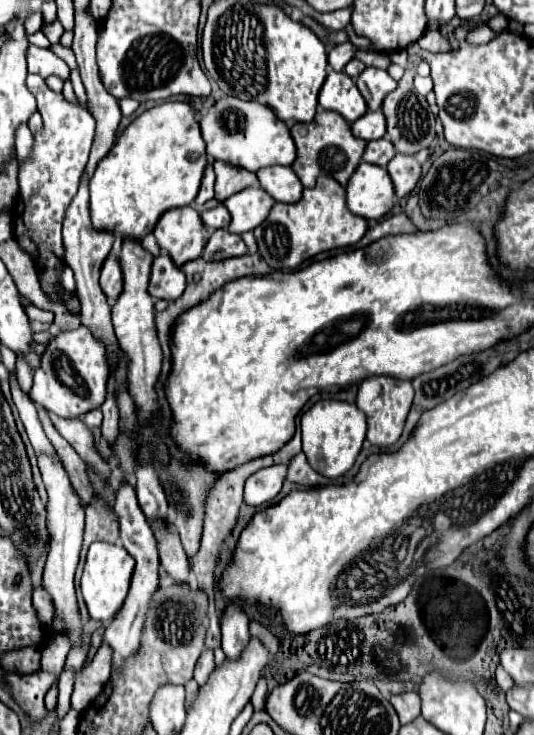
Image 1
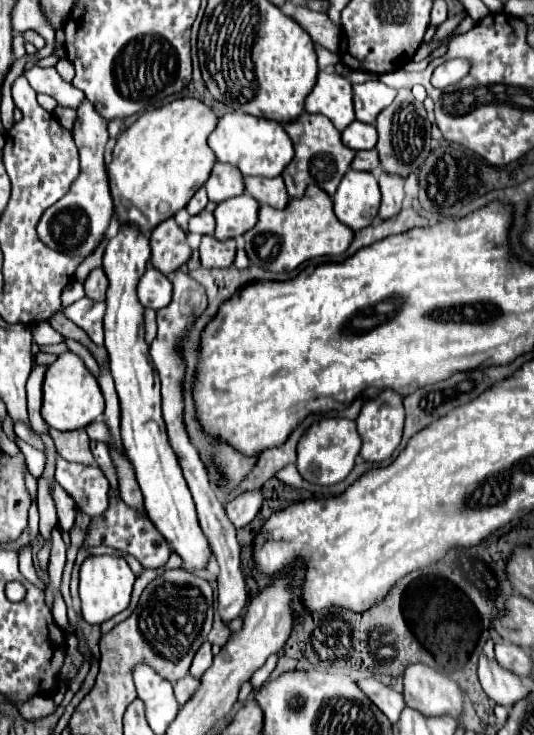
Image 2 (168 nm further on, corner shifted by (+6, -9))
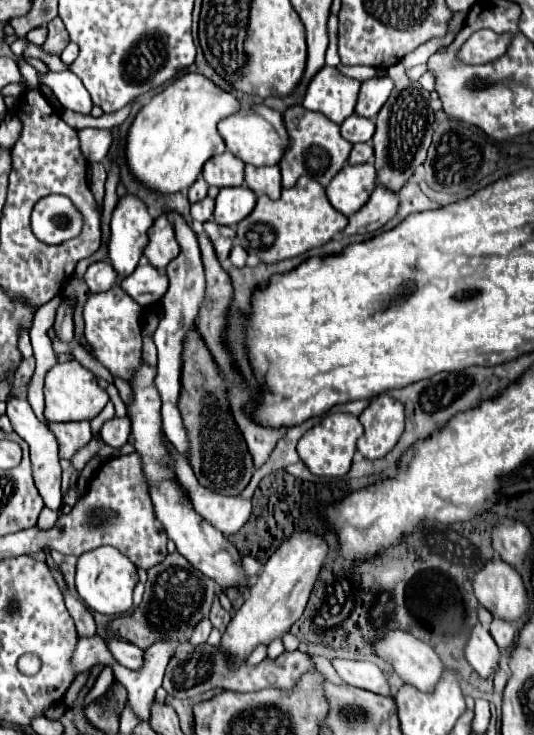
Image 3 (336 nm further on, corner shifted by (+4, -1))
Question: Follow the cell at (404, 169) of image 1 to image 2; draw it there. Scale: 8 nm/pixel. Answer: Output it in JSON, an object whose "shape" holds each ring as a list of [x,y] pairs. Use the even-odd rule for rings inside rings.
{"shape":[[[389,173],[379,175],[379,187],[381,187],[381,195],[383,195],[379,219],[389,219],[401,211],[401,203],[405,197],[403,185],[405,185],[405,179],[399,175],[389,175]]]}

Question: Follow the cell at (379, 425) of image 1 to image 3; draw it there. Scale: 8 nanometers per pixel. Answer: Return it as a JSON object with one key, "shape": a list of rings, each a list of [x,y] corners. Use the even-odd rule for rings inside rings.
{"shape":[[[387,393],[371,399],[371,405],[359,415],[365,427],[363,437],[357,441],[357,449],[367,459],[385,457],[403,433],[403,405]]]}

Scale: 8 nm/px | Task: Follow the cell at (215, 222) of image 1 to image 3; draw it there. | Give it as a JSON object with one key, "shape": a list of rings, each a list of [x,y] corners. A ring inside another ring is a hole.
{"shape":[[[205,197],[201,199],[199,203],[193,203],[191,205],[191,217],[199,223],[205,223],[209,217],[213,215],[213,199],[211,197]]]}

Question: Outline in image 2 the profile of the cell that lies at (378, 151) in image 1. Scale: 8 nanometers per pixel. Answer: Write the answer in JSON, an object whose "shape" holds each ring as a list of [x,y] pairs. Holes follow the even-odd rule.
{"shape":[[[375,149],[369,151],[357,151],[351,169],[355,171],[377,171],[379,169],[379,155]]]}

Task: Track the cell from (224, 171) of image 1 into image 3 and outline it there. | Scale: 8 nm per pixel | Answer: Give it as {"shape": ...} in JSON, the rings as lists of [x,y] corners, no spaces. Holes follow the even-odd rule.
{"shape":[[[225,151],[223,155],[217,155],[205,163],[203,177],[209,185],[215,185],[219,189],[235,187],[235,185],[243,185],[243,167],[245,163],[241,159]]]}

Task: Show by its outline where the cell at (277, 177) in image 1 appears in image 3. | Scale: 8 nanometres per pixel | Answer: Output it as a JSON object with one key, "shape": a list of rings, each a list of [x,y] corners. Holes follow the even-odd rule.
{"shape":[[[245,165],[245,185],[257,195],[279,199],[281,195],[281,173],[279,167],[253,167]]]}

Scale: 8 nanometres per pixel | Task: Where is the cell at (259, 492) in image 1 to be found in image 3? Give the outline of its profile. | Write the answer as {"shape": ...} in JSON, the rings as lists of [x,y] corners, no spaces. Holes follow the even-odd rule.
{"shape":[[[167,447],[173,453],[175,459],[175,469],[177,469],[177,479],[183,481],[183,485],[189,489],[191,493],[191,503],[197,511],[197,515],[201,515],[207,523],[215,525],[215,529],[219,529],[225,537],[237,533],[249,519],[251,515],[251,501],[239,497],[225,497],[213,491],[207,491],[205,487],[201,487],[189,467],[189,463],[179,455],[179,451],[175,451],[175,447]]]}

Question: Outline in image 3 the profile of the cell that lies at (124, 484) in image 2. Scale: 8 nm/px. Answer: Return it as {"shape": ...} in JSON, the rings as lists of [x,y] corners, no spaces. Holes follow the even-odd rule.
{"shape":[[[113,417],[113,419],[105,421],[105,425],[101,427],[101,439],[103,439],[107,445],[113,445],[113,447],[117,447],[117,449],[127,443],[129,433],[131,433],[131,423],[129,423],[127,417],[123,417],[123,419]]]}

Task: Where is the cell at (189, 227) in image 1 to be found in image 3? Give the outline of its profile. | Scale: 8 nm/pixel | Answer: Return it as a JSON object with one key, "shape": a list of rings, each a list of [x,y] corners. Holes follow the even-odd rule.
{"shape":[[[161,215],[155,219],[153,227],[147,231],[149,243],[143,249],[143,255],[149,259],[149,263],[157,269],[165,269],[171,259],[179,255],[179,243],[173,233],[173,225],[169,223],[167,215]]]}

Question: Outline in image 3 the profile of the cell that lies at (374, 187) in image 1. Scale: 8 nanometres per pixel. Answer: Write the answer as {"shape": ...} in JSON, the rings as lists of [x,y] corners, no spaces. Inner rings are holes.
{"shape":[[[371,163],[345,165],[327,185],[329,203],[345,217],[359,211],[375,189],[375,167]]]}

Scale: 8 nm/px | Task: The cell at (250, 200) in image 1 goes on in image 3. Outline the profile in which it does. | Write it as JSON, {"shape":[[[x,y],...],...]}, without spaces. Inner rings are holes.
{"shape":[[[247,185],[219,189],[215,199],[215,221],[221,225],[237,225],[243,221],[255,207],[255,193]]]}

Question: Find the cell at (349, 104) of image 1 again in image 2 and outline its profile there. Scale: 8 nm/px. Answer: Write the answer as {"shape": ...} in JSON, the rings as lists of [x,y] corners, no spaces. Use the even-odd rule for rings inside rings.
{"shape":[[[321,71],[317,77],[317,85],[305,101],[305,111],[329,117],[331,123],[339,131],[343,131],[345,127],[349,127],[349,123],[355,121],[351,81],[337,73]]]}

